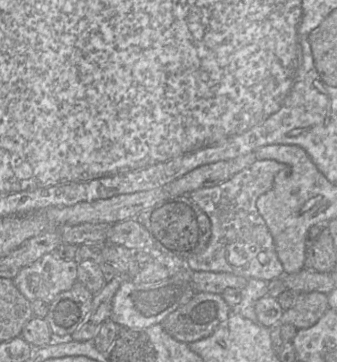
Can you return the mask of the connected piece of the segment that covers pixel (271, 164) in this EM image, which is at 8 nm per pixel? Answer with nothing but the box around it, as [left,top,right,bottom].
[186,160,287,281]

